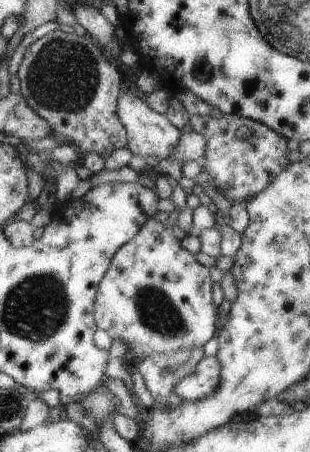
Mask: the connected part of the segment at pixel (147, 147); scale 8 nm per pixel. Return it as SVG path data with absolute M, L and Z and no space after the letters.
M132 91L120 93L117 113L127 133L127 149L133 155L145 158L155 155L155 157L163 160L167 158L167 155L171 155L175 151L175 143L181 137L181 131L171 125L165 114L157 113L150 109L137 93L134 94Z

